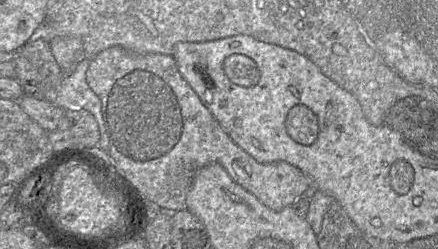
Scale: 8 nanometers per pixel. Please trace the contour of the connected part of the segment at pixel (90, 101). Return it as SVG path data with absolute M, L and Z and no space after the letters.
M84 58L71 72L64 74L57 87L57 97L54 103L65 110L85 109L89 111L98 124L100 139L98 146L108 152L109 137L102 114L102 103L91 90L86 81L86 72L92 58Z

